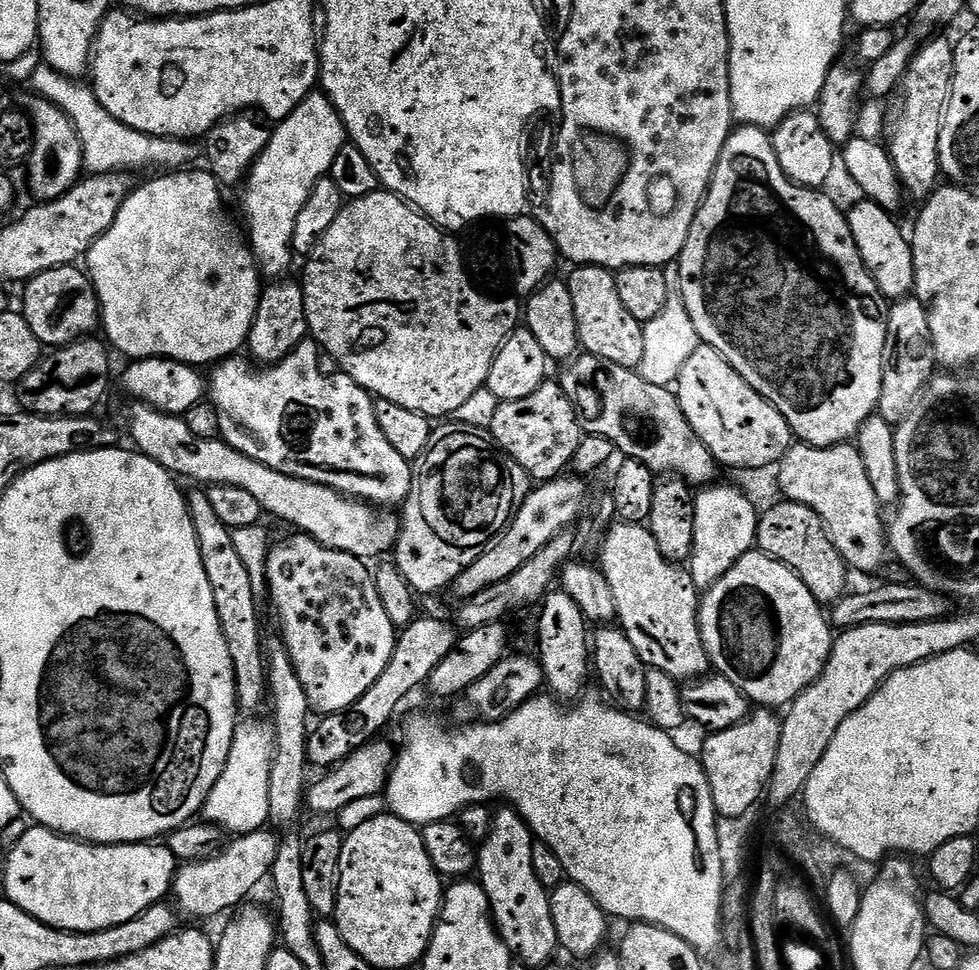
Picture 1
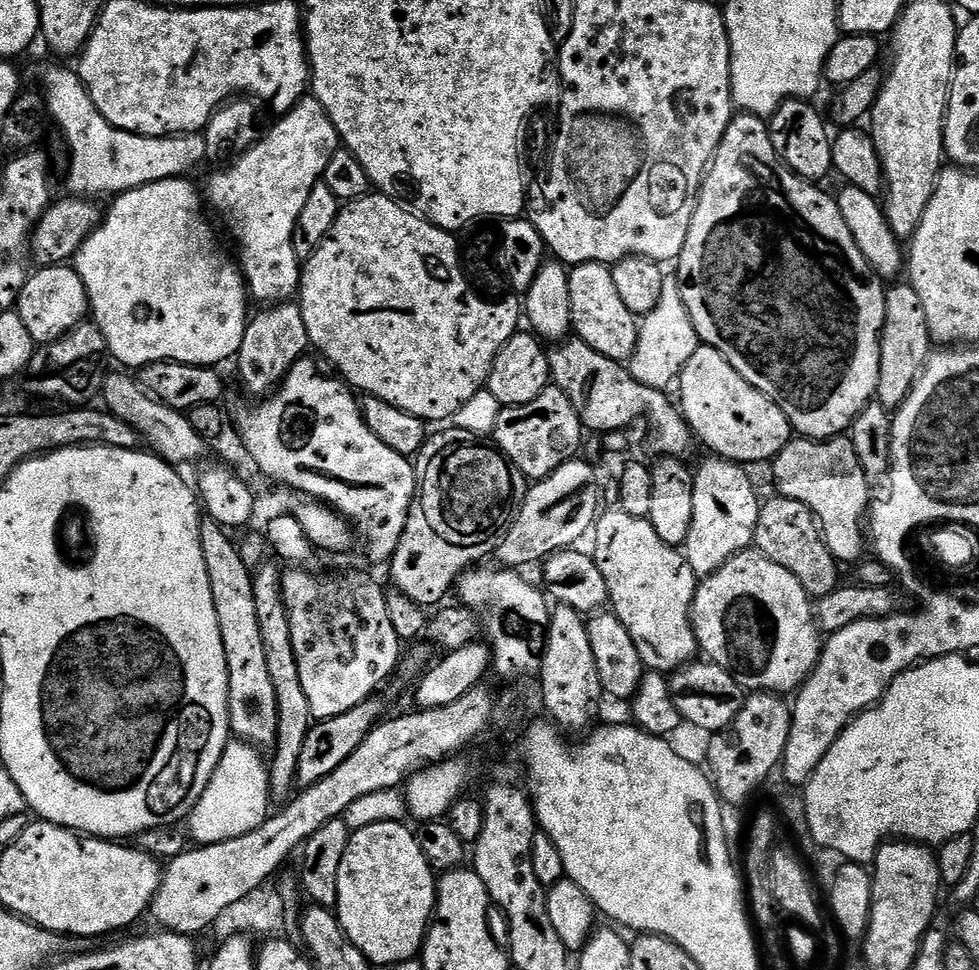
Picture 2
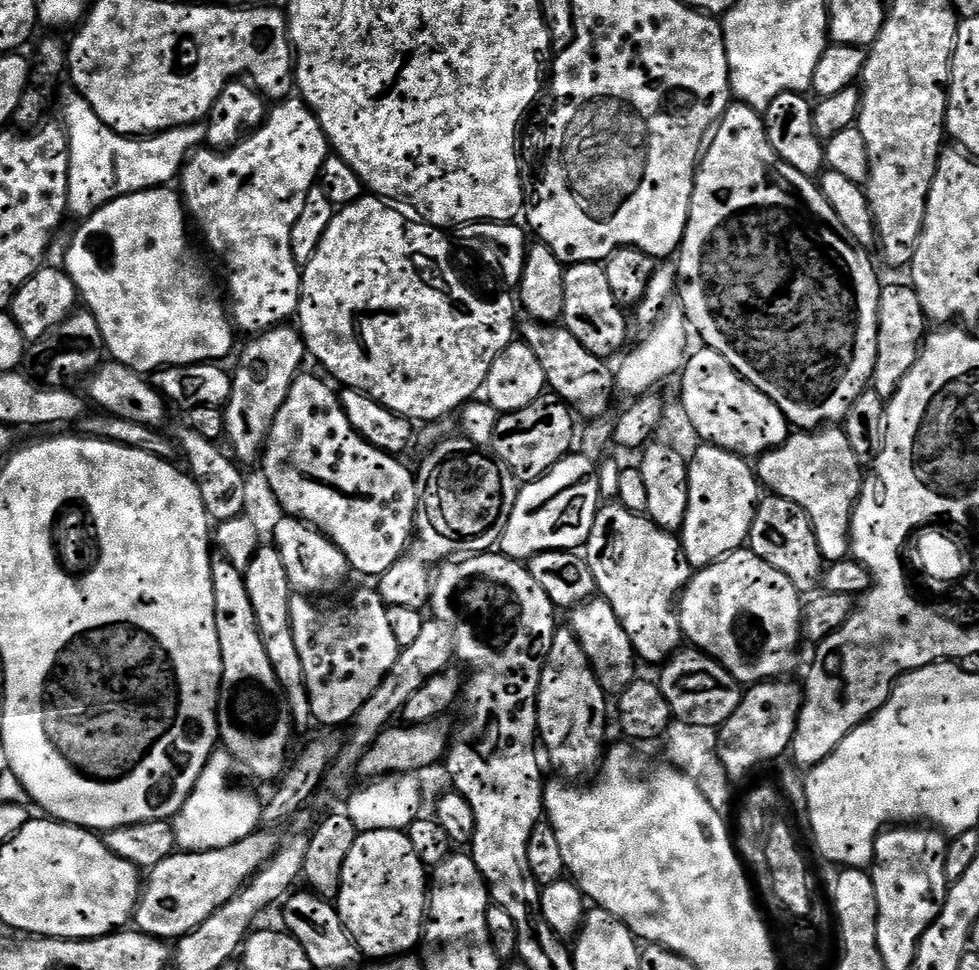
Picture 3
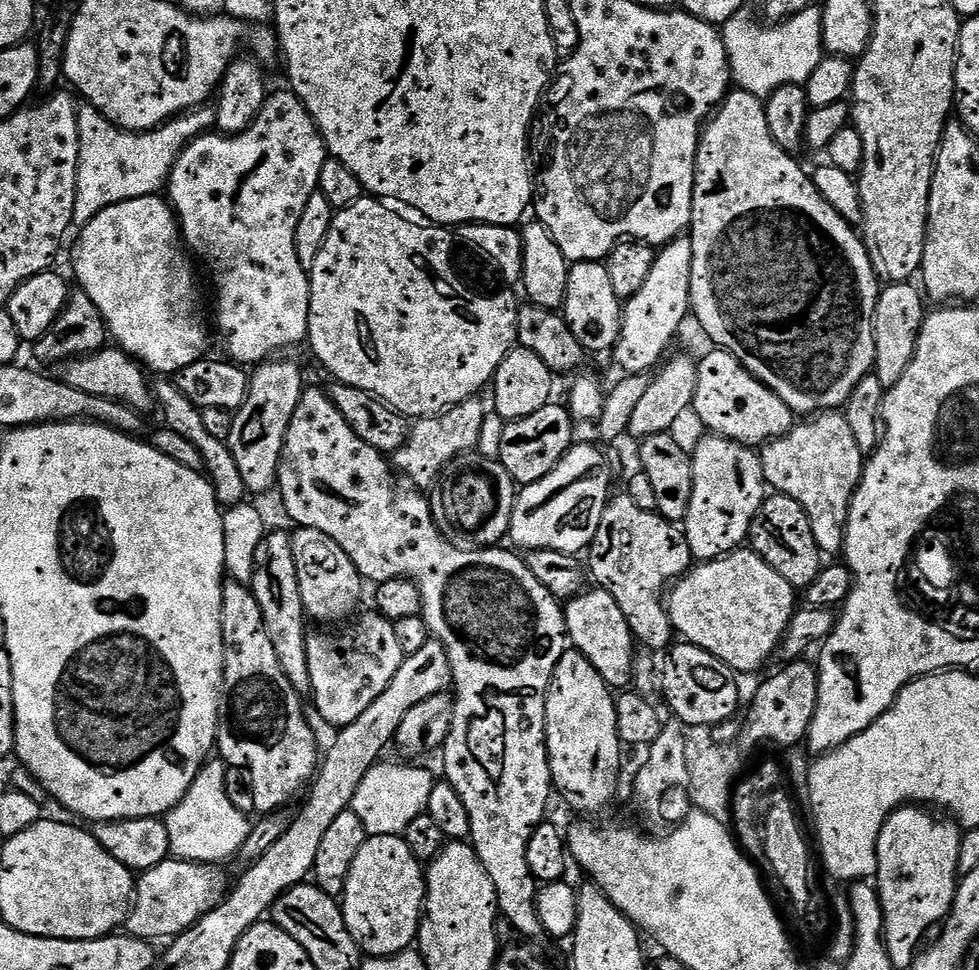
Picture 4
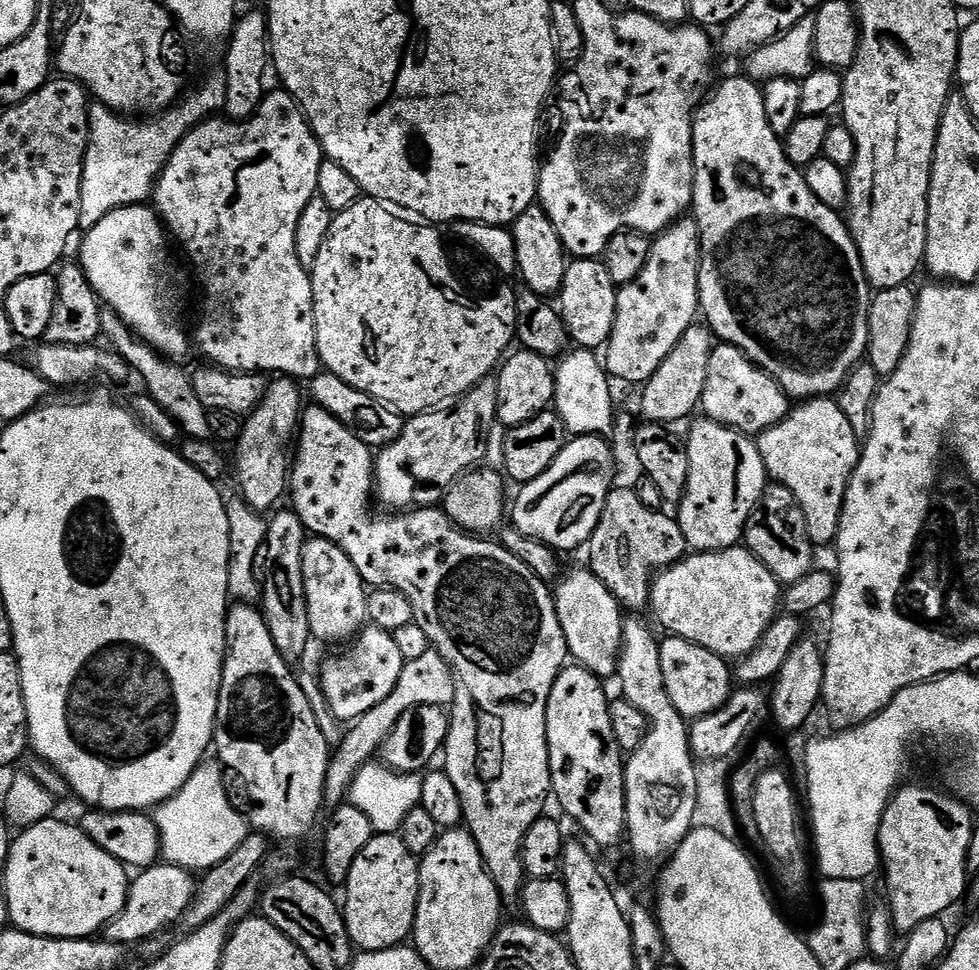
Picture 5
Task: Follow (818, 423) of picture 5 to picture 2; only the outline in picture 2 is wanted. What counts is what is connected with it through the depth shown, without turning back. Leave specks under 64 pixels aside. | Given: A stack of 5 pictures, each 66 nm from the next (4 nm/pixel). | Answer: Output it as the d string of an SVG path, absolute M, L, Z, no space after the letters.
M793 438L779 452L776 459L771 461L770 468L772 468L772 480L776 483L777 489L775 491L786 498L802 502L802 506L810 509L817 520L820 521L824 541L832 557L841 565L855 565L864 556L862 555L864 544L866 548L866 517L870 512L870 507L868 508L870 476L864 472L860 465L859 456L855 453L851 439L810 440L807 438Z

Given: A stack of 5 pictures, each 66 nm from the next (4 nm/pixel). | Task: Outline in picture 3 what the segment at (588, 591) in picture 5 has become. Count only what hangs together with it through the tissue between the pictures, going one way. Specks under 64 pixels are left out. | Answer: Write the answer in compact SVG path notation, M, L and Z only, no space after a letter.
M593 598L571 609L570 616L572 633L576 635L586 658L592 663L592 669L602 690L609 697L619 697L620 693L625 692L638 679L638 657L630 642L630 634L626 634L626 630L622 630L622 622L618 622L618 614L614 614L607 600Z

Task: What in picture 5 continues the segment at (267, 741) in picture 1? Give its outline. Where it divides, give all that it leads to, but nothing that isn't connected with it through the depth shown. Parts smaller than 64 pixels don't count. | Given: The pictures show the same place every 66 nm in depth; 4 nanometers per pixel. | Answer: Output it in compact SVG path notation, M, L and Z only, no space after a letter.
M205 759L194 774L168 799L155 809L154 819L160 831L160 855L169 864L189 870L207 870L222 858L234 854L238 846L250 835L250 825L232 805L228 792L224 789L225 769L219 759Z

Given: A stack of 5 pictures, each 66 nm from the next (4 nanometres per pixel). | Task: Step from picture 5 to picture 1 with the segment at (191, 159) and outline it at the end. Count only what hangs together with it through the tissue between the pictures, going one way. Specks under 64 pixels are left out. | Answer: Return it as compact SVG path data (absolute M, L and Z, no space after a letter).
M313 90L284 120L275 125L266 150L256 160L248 179L242 185L244 191L244 216L248 219L246 239L257 265L265 277L280 278L294 261L292 239L294 222L310 190L332 171L338 150L346 143L344 119L325 96L323 91Z

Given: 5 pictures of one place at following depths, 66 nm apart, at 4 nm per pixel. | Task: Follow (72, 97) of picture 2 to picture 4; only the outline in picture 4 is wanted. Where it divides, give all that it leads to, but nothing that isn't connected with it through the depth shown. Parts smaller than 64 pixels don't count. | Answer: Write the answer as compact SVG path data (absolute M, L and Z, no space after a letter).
M87 102L77 107L76 117L80 135L78 182L72 211L72 222L76 226L89 224L99 212L115 204L157 195L165 187L172 167L187 144L216 128L216 106L212 102L193 108L150 132L126 132L109 124L107 118Z

